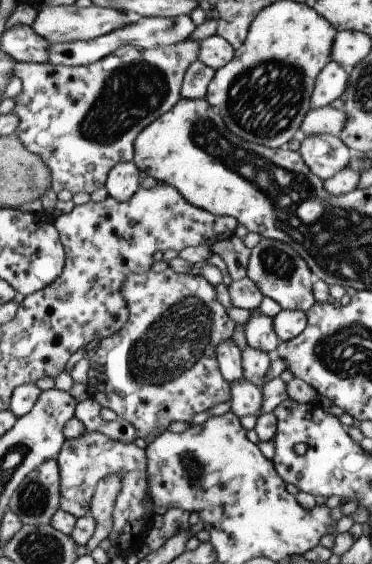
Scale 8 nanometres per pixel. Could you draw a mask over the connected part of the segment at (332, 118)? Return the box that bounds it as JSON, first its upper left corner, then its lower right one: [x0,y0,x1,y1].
[299,106,346,137]

